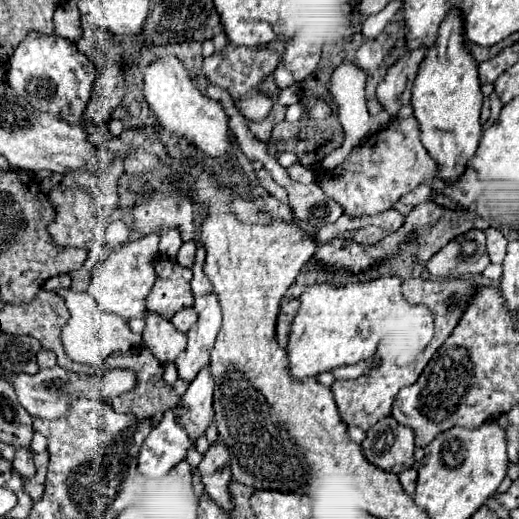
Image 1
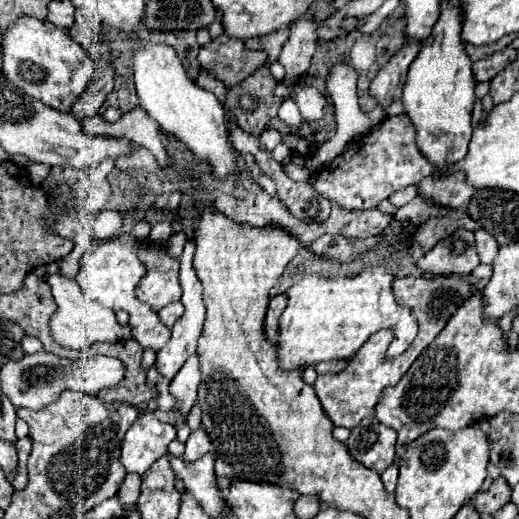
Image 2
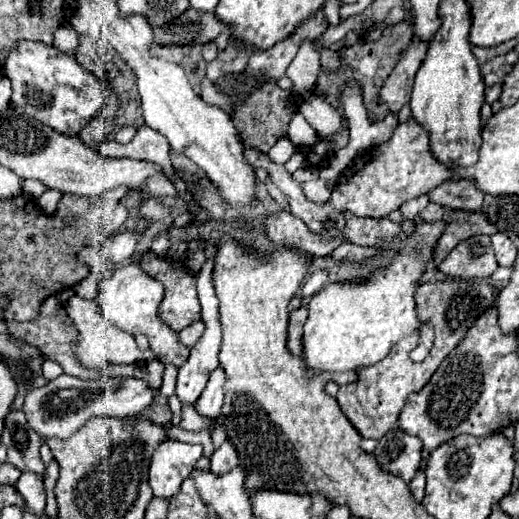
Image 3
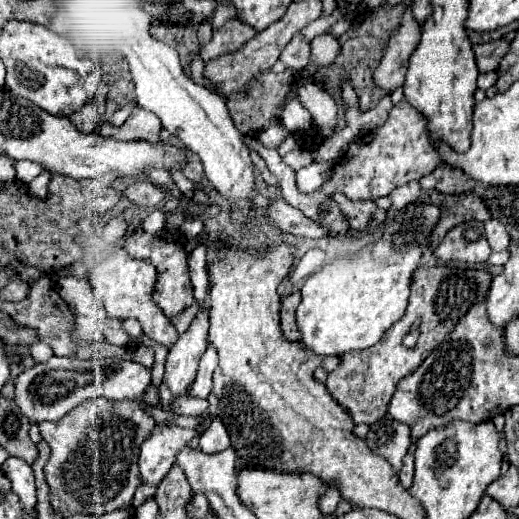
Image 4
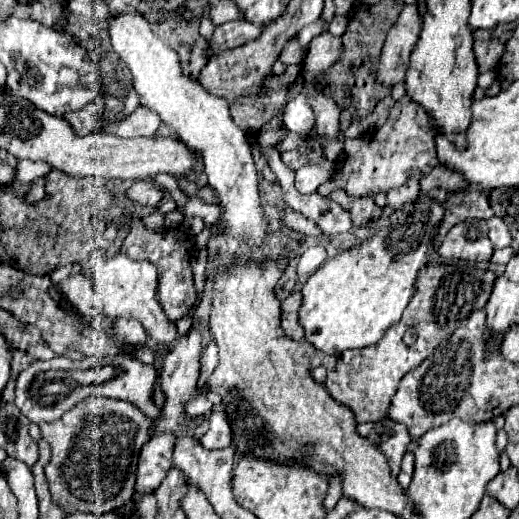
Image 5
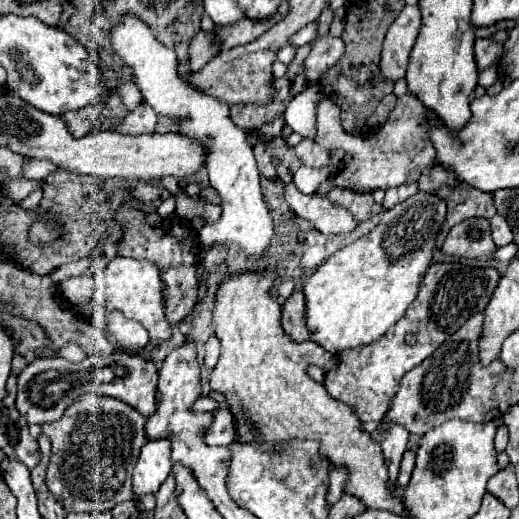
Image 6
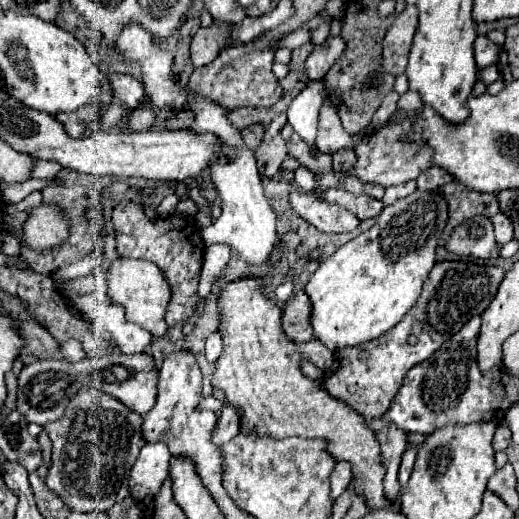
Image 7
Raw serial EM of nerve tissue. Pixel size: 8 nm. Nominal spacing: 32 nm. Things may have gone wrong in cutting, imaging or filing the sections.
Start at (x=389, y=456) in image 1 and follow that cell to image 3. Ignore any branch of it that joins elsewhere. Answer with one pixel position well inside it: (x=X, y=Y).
(x=398, y=453)

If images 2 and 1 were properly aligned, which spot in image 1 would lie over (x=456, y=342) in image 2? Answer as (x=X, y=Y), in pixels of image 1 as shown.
(x=471, y=341)

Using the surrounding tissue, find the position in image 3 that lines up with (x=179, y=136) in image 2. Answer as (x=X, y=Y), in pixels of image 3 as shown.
(x=189, y=156)

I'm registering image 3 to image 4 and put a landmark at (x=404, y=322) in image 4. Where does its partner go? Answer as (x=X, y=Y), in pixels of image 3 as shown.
(x=413, y=336)

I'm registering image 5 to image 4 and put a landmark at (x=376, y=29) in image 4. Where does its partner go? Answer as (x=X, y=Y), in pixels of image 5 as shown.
(x=376, y=29)

